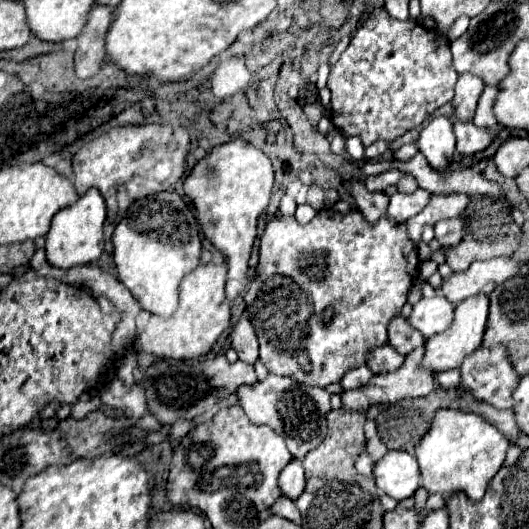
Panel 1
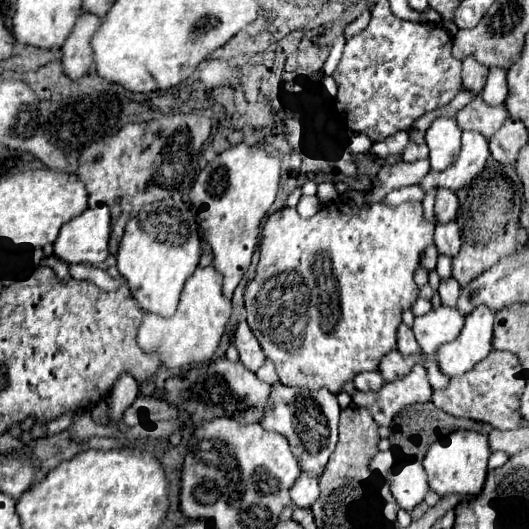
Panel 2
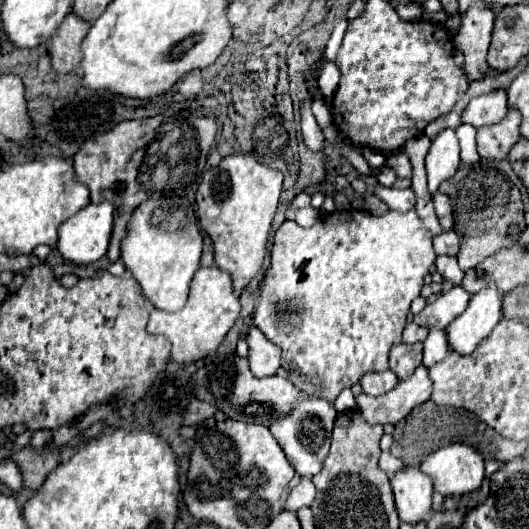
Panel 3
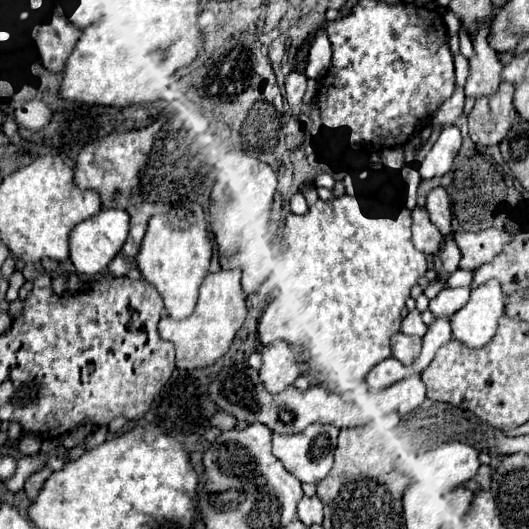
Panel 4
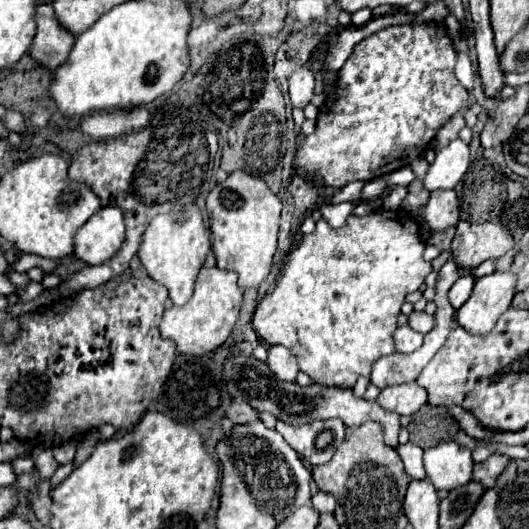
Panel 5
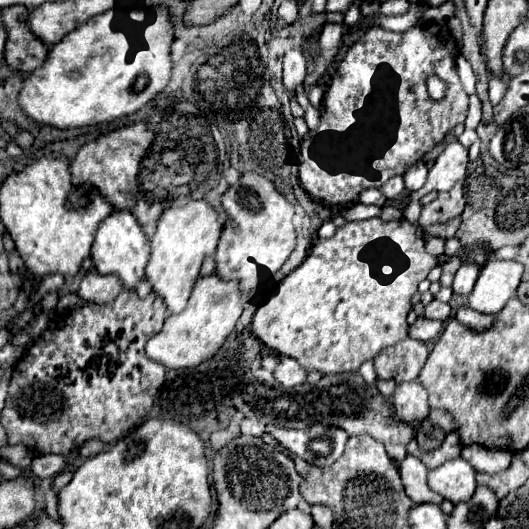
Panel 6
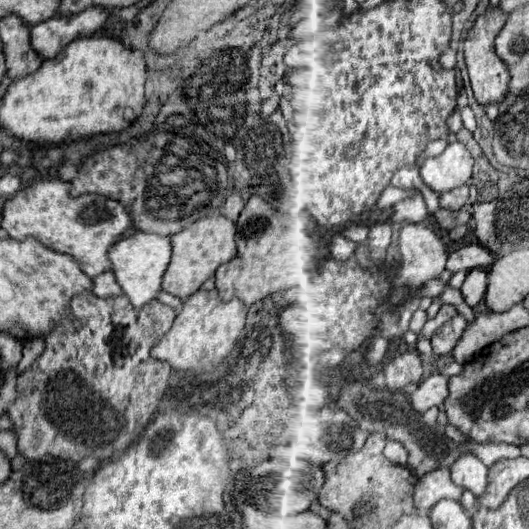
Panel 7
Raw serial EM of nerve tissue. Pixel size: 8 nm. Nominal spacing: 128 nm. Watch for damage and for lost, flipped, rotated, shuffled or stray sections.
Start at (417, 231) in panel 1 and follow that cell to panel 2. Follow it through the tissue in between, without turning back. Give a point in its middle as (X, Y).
(447, 203)

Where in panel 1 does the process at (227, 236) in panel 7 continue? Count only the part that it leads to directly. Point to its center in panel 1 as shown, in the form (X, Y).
(156, 246)

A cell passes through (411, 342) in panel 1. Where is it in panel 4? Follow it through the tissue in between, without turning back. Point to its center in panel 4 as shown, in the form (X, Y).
(414, 326)

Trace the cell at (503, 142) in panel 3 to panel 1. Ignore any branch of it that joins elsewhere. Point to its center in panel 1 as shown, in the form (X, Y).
(516, 154)

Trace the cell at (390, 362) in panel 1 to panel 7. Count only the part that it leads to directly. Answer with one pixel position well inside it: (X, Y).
(448, 337)

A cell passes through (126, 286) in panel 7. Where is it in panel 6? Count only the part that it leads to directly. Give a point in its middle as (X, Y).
(119, 247)

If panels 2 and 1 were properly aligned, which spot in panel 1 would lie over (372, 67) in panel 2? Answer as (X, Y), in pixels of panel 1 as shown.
(368, 69)

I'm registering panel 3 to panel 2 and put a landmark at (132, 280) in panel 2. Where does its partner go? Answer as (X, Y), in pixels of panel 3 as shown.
(134, 277)

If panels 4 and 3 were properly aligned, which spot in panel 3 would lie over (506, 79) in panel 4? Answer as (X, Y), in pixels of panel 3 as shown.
(510, 93)

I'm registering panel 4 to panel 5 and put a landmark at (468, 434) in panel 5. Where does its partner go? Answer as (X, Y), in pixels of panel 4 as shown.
(470, 436)

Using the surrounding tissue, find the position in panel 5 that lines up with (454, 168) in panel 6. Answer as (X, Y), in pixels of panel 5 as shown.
(457, 168)

